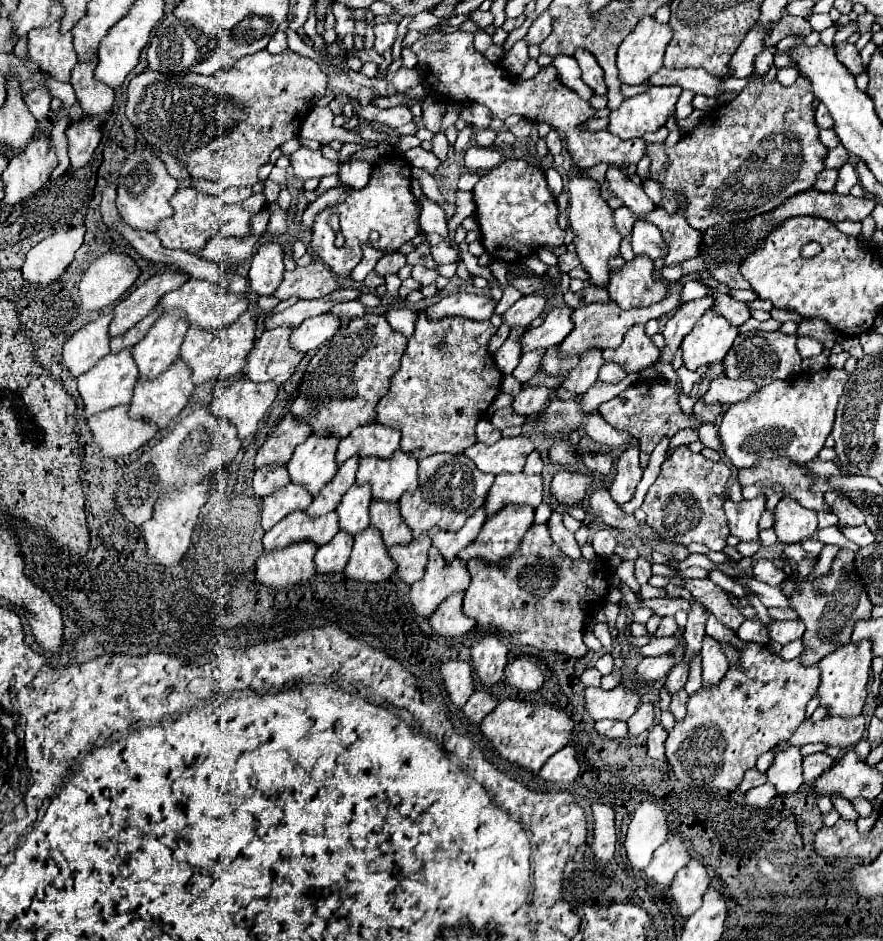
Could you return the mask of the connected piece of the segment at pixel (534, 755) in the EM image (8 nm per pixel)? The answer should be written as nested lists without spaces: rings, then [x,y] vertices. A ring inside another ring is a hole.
[[[505,699],[481,721],[481,731],[501,757],[519,763],[533,773],[539,773],[545,761],[571,741],[573,725],[573,719],[551,703],[537,705],[523,699]]]

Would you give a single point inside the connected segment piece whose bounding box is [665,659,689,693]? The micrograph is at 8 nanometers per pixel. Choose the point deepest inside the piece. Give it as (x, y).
(676, 679)

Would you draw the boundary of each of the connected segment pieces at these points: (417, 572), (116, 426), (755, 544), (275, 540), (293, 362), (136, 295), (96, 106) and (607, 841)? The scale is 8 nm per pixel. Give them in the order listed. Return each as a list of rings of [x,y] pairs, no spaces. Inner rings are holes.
[[[421,533],[409,545],[389,549],[389,555],[397,563],[397,573],[407,585],[413,585],[415,581],[419,581],[423,577],[429,547],[431,547],[429,533]]]
[[[127,405],[95,413],[95,417],[89,417],[89,427],[99,447],[107,455],[115,457],[133,453],[141,445],[149,443],[159,431],[151,421],[135,421],[133,417],[127,417]]]
[[[760,540],[751,542],[740,542],[734,547],[743,555],[743,557],[750,557],[760,549],[761,542]]]
[[[299,511],[299,513],[289,513],[287,517],[283,517],[283,521],[271,527],[263,537],[263,545],[267,551],[283,549],[291,543],[305,539],[323,545],[329,543],[337,531],[339,531],[339,515],[335,511],[323,517],[307,517],[305,511]]]
[[[293,327],[267,329],[255,339],[255,345],[247,355],[247,377],[251,381],[273,381],[281,385],[293,375],[303,353],[291,349],[291,329]]]
[[[169,269],[159,275],[149,277],[145,283],[141,283],[137,289],[133,289],[115,307],[115,317],[109,325],[111,337],[123,335],[127,329],[131,329],[135,323],[139,323],[145,315],[153,313],[157,309],[161,297],[169,291],[179,289],[187,279],[189,279],[189,273]]]
[[[77,61],[71,73],[71,85],[83,107],[83,113],[91,117],[111,111],[113,105],[113,89],[109,85],[103,85],[101,81],[95,81],[95,65],[97,63]]]
[[[603,803],[593,805],[593,819],[595,819],[595,841],[593,853],[595,859],[605,863],[613,857],[617,845],[617,831],[615,831],[615,811]]]

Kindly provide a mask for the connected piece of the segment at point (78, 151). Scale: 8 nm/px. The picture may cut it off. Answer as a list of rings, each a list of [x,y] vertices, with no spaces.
[[[85,117],[77,123],[73,123],[67,129],[67,139],[69,139],[69,159],[71,159],[71,169],[79,169],[83,165],[87,165],[87,161],[91,159],[91,155],[95,153],[95,149],[99,147],[103,137],[103,129],[101,125],[91,119]]]

